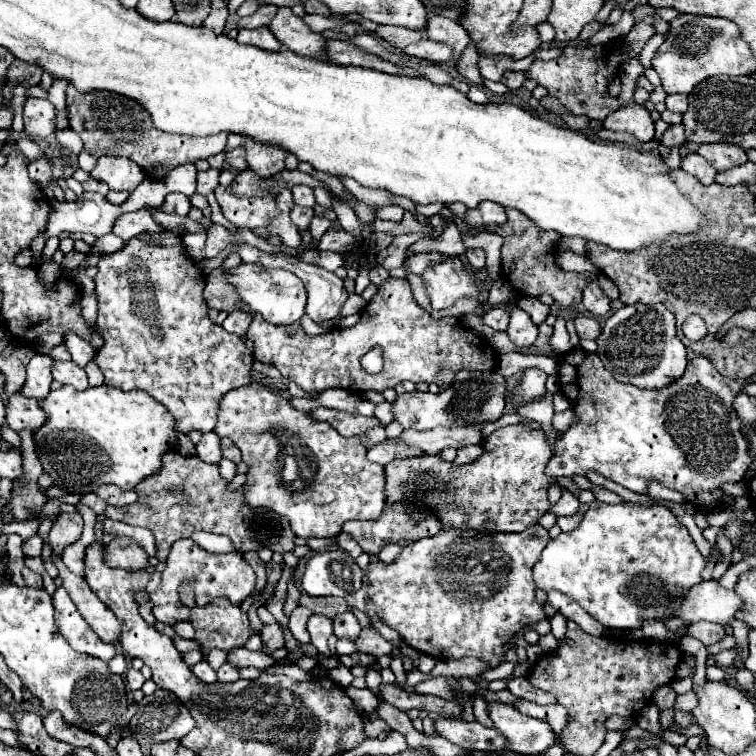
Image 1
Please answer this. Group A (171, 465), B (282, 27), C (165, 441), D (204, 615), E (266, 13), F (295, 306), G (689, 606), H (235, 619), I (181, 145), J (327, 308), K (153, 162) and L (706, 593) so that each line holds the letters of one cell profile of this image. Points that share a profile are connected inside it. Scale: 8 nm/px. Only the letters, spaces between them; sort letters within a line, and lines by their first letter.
A
B
C
D H
E
F
G L
I K
J

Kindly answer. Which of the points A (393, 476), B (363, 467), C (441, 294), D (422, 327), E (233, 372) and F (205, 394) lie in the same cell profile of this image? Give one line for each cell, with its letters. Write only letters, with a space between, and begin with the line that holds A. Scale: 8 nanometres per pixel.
A
B
C
D
E F

